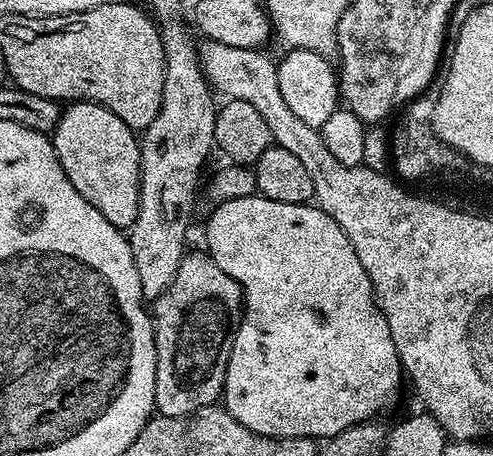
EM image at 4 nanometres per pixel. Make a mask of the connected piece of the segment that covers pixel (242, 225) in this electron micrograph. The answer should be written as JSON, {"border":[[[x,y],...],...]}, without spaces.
{"border":[[[253,195],[246,199],[230,199],[229,201],[219,202],[213,209],[216,210],[209,215],[208,226],[204,229],[204,241],[208,244],[206,246],[206,252],[208,256],[214,259],[214,263],[218,263],[218,267],[222,267],[222,271],[226,271],[226,275],[230,275],[230,279],[234,279],[244,288],[244,315],[240,319],[240,326],[236,329],[236,334],[234,335],[234,347],[230,351],[230,363],[226,367],[226,379],[224,380],[222,404],[226,412],[232,415],[238,423],[242,423],[242,427],[250,427],[250,431],[254,431],[258,435],[270,435],[271,437],[315,437],[317,439],[333,437],[342,431],[346,431],[350,427],[360,425],[363,421],[371,421],[377,415],[380,415],[376,413],[382,412],[400,393],[400,377],[402,381],[400,356],[394,347],[394,339],[390,339],[390,327],[386,327],[386,319],[376,305],[376,297],[372,293],[370,275],[366,275],[366,267],[362,267],[362,259],[358,259],[358,251],[354,251],[354,243],[350,243],[346,231],[342,231],[342,227],[338,227],[338,223],[334,223],[334,219],[330,219],[330,215],[326,215],[319,207],[312,203],[306,205],[299,205],[298,203],[278,203],[269,197]]]}

